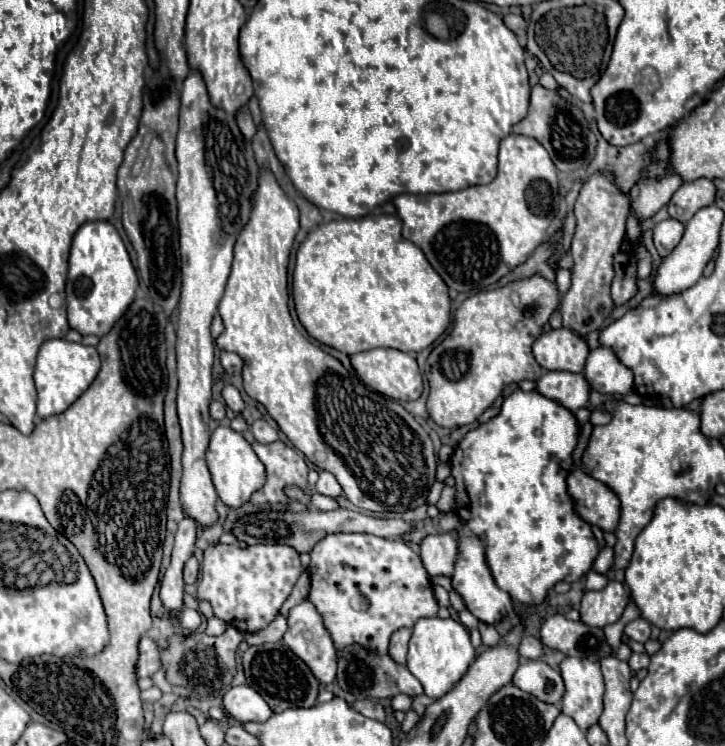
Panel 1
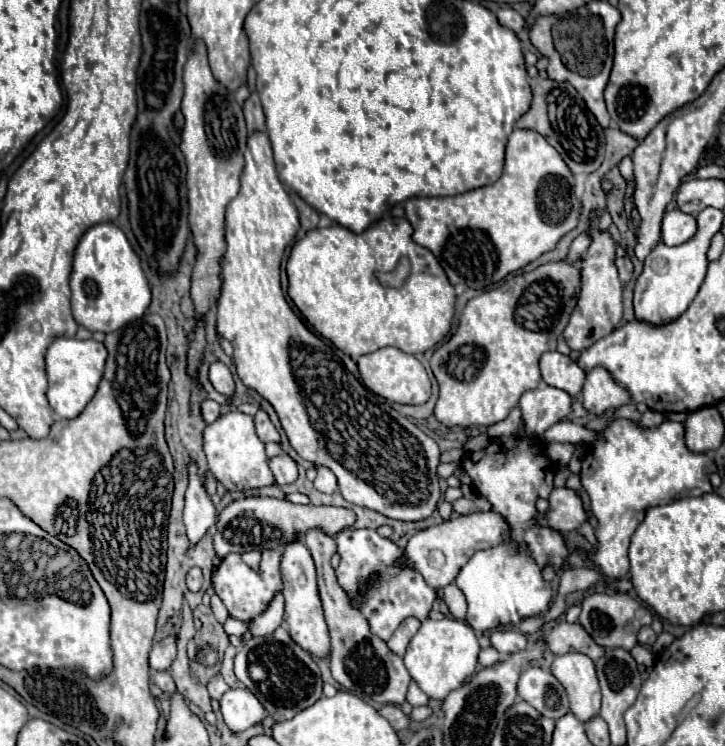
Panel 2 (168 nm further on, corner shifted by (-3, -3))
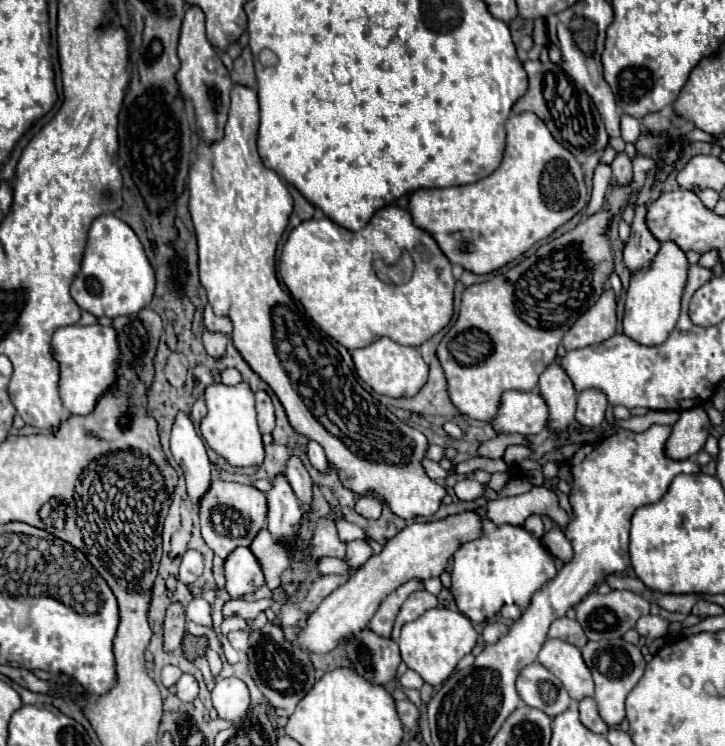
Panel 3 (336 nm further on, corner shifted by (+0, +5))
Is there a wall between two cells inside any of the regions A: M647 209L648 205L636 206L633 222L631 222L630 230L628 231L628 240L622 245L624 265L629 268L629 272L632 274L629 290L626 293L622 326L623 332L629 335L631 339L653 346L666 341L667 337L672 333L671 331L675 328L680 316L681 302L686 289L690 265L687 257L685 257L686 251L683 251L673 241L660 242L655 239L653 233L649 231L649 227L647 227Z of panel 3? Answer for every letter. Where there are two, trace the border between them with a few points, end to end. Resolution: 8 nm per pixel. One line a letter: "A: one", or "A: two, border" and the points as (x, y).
A: two, border (661, 242), (648, 265), (639, 267), (631, 273)

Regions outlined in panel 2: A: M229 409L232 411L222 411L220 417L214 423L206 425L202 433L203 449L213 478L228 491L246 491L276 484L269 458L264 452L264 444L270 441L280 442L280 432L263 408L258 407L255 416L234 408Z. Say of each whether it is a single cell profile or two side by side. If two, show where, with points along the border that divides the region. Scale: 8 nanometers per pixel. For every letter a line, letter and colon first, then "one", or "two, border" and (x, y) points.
A: two, border (254, 416), (256, 434), (264, 443)

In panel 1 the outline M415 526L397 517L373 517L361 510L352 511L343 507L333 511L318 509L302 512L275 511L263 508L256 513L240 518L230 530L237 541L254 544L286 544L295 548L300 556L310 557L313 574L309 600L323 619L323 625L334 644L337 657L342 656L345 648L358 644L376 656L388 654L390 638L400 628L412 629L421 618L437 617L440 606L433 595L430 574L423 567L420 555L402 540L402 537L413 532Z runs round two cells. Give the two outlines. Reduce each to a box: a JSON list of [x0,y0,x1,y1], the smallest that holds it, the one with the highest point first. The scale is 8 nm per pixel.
[[230,507,415,556],[309,533,440,657]]

